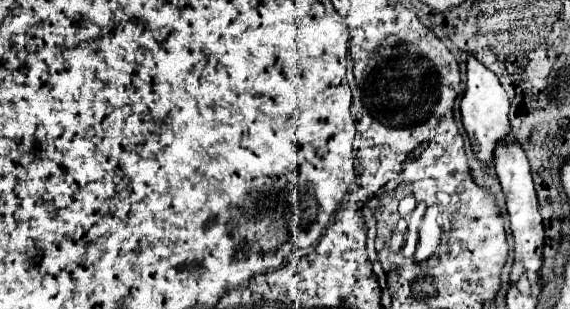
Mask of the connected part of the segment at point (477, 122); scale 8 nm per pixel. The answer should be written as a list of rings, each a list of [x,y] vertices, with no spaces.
[[[475,57],[467,59],[467,91],[461,99],[461,115],[463,127],[471,139],[471,147],[475,157],[483,165],[491,165],[495,159],[495,147],[509,137],[509,97],[501,87],[497,75],[481,65]]]

